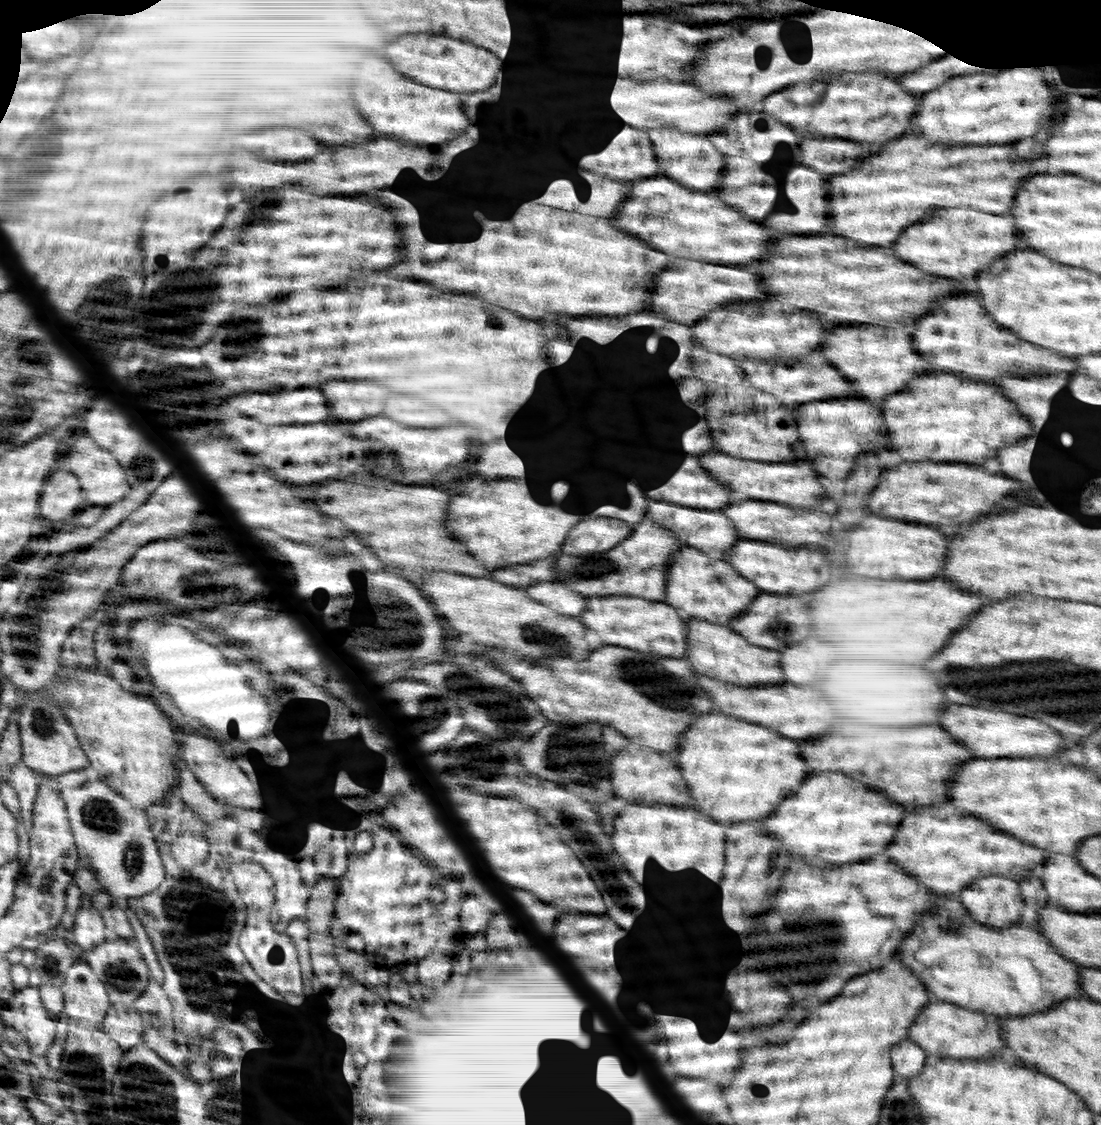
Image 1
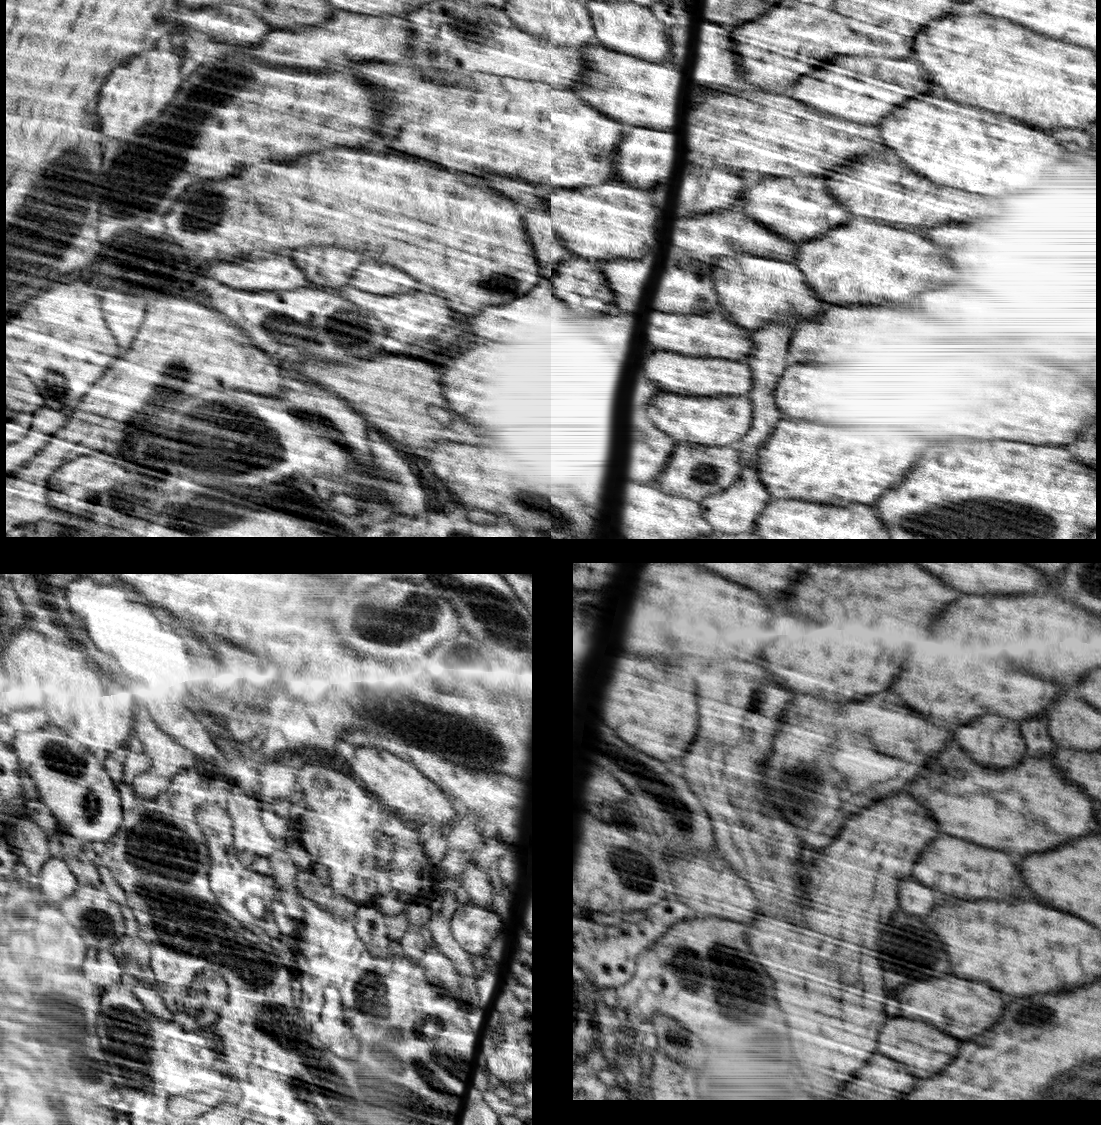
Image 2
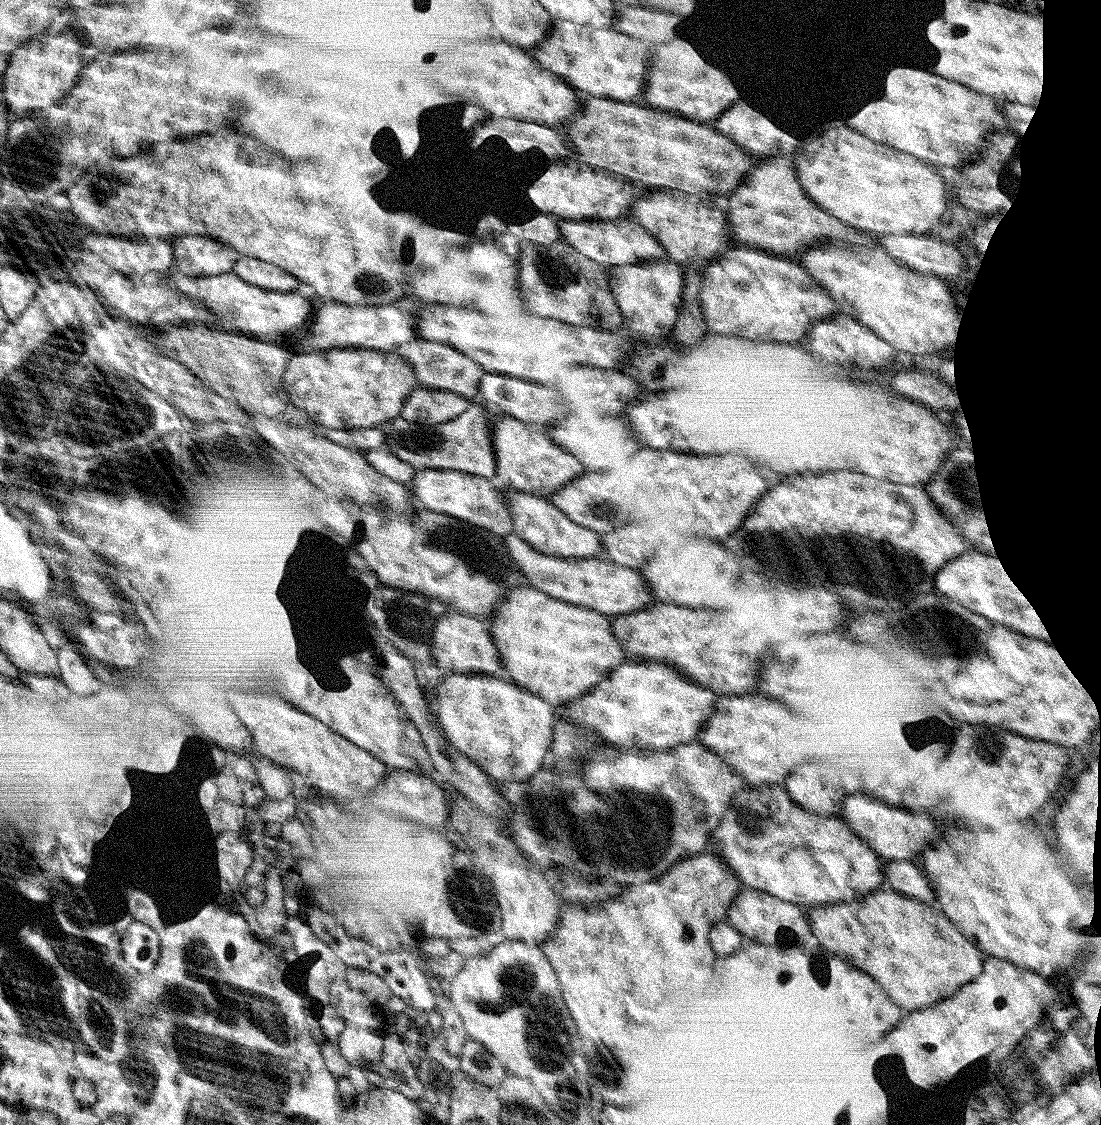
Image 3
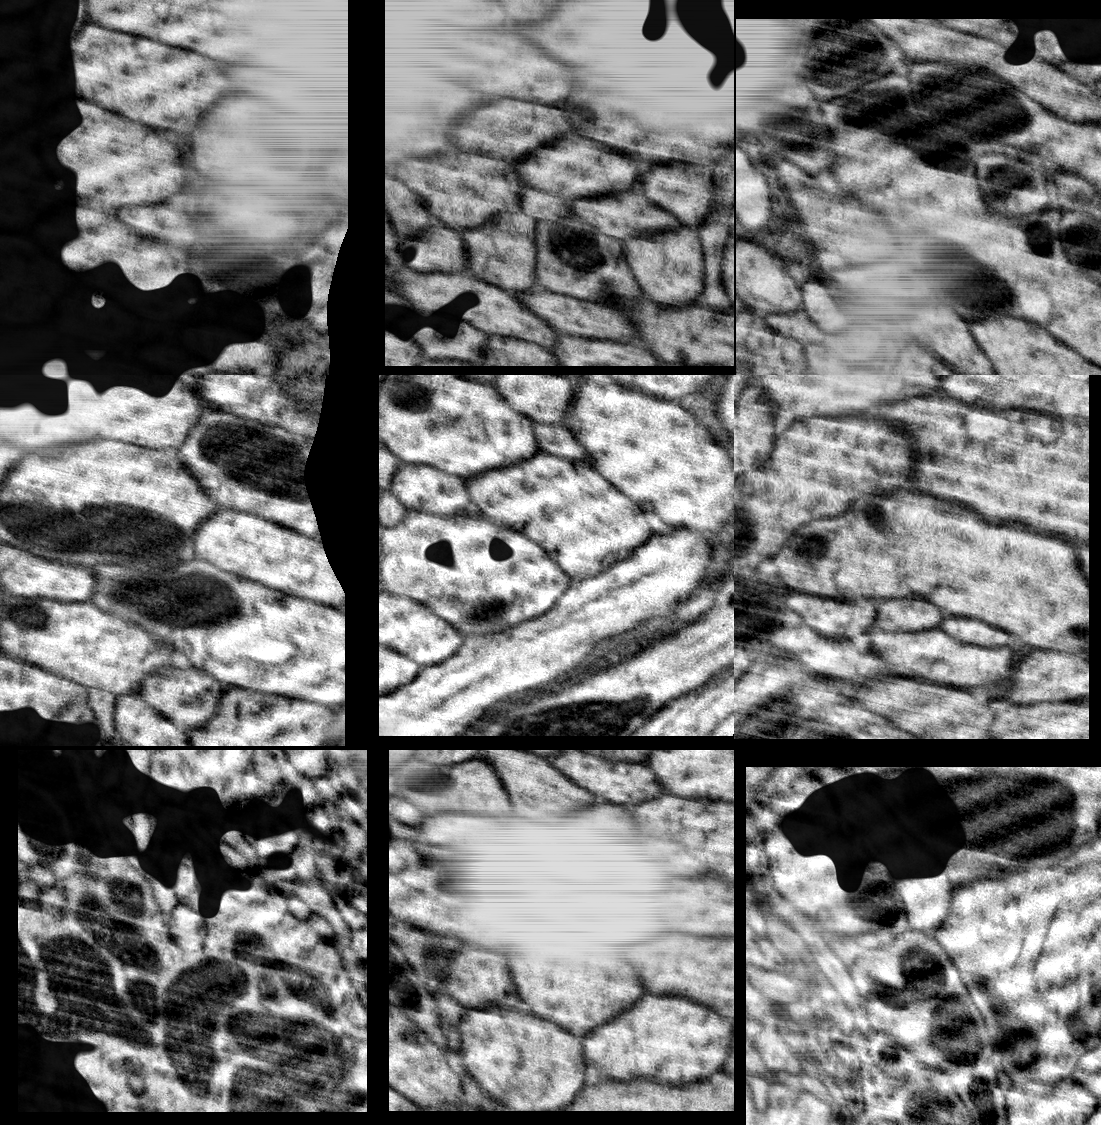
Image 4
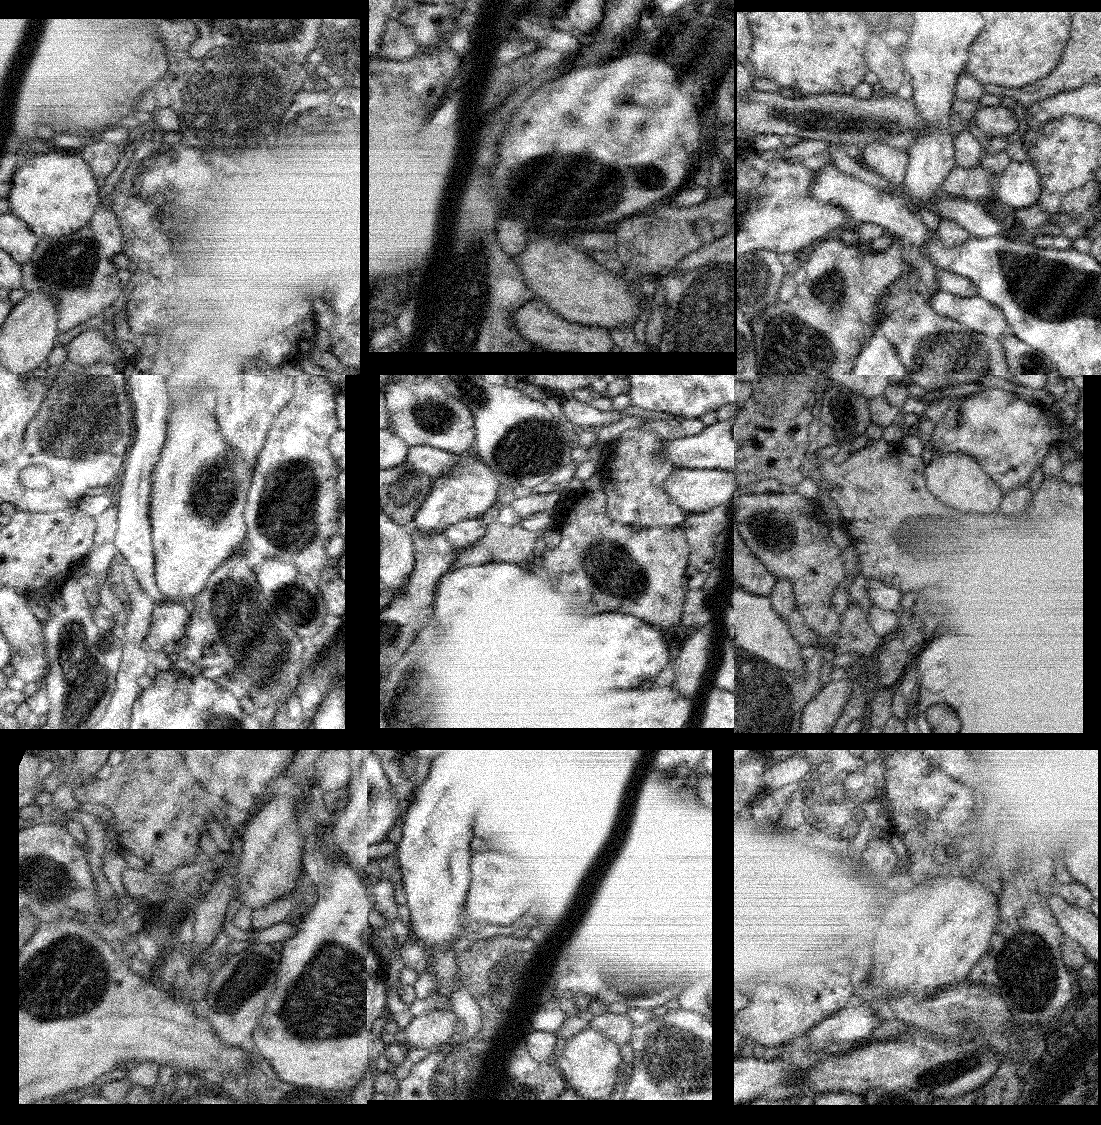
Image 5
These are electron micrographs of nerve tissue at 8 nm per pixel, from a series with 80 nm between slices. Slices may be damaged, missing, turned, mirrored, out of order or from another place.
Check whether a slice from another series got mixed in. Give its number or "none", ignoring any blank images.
5

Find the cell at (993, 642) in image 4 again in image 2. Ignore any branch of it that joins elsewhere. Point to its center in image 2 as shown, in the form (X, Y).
(378, 278)

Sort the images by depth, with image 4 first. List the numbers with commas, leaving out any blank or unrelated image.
4, 3, 1, 2

